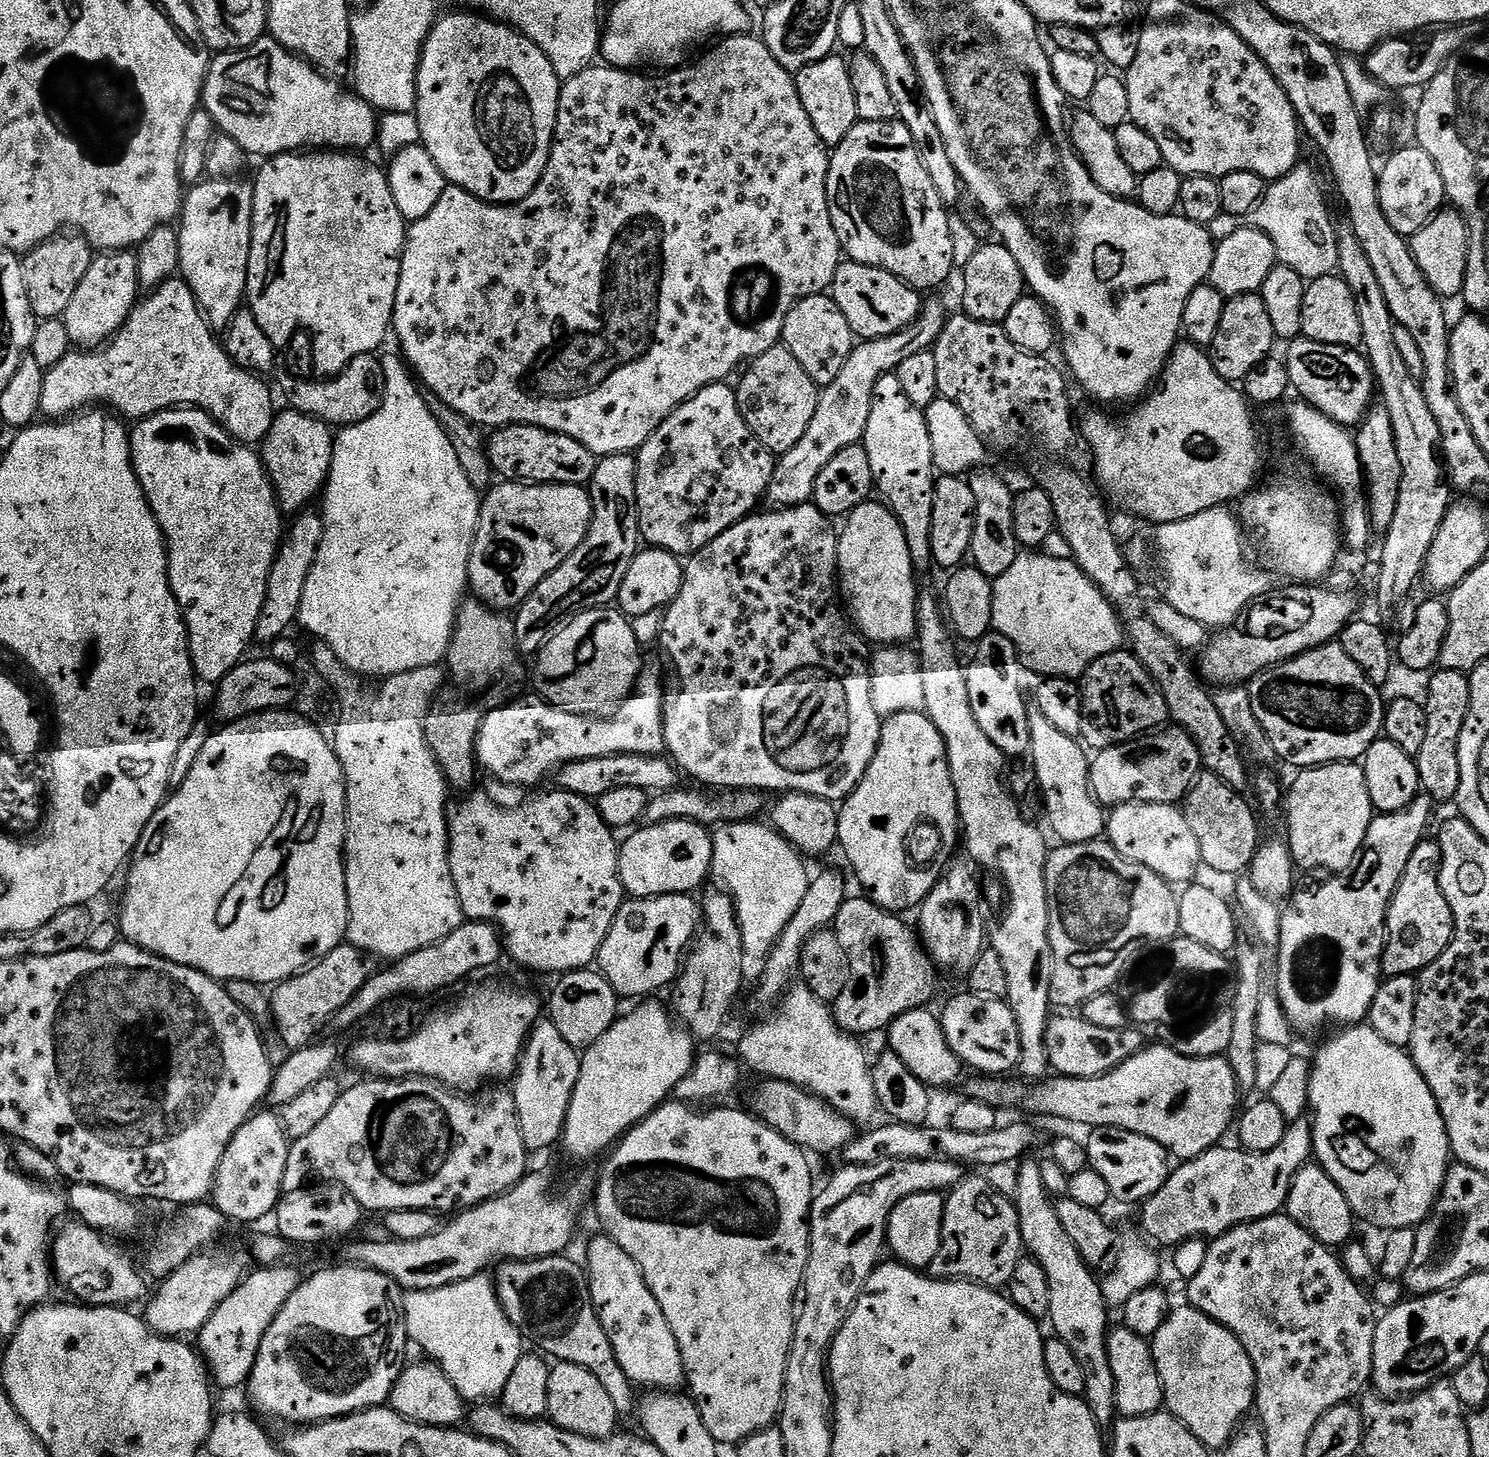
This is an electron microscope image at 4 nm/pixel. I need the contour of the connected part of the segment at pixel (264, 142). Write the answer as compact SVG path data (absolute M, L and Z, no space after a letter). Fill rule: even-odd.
M265 38L237 52L219 53L208 65L202 106L223 135L234 138L249 157L271 158L301 150L360 150L377 143L378 113L359 96L336 85L335 79L287 52L278 41Z

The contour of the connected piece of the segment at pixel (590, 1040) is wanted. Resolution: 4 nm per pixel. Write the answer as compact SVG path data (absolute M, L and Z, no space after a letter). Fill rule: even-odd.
M581 970L579 972L565 972L552 988L552 997L546 1000L547 1019L558 1026L558 1034L570 1042L578 1050L587 1050L610 1030L610 1026L621 1015L621 997L617 996L614 986L596 970Z

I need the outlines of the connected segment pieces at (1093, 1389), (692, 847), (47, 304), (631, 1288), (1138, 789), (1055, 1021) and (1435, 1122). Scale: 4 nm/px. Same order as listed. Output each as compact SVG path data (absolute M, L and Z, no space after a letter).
M1028 1158L1018 1168L1018 1190L1014 1203L1020 1215L1020 1233L1027 1255L1037 1260L1046 1270L1050 1282L1050 1310L1047 1319L1052 1320L1055 1339L1066 1342L1074 1350L1078 1363L1086 1374L1086 1390L1082 1397L1088 1408L1096 1415L1096 1422L1108 1426L1117 1419L1114 1398L1114 1374L1110 1371L1108 1357L1108 1311L1110 1305L1104 1298L1104 1290L1097 1273L1078 1254L1078 1246L1066 1234L1066 1226L1058 1222L1053 1197L1042 1182L1041 1161Z
M667 820L661 824L637 827L632 834L625 844L623 841L619 845L620 881L629 897L645 900L651 896L692 894L704 879L709 879L712 870L712 832L705 825L695 824L693 820Z
M79 234L57 235L45 244L39 244L23 257L22 274L26 282L26 298L30 298L30 310L37 321L58 320L63 317L82 278L86 278L86 270L90 270L93 259L92 245Z
M607 1234L599 1235L588 1244L588 1292L602 1322L602 1330L606 1330L610 1346L614 1346L614 1354L618 1354L622 1370L626 1370L633 1385L644 1390L683 1389L686 1381L682 1350L678 1350L674 1330L670 1330L670 1322L666 1322L658 1298L650 1294L634 1258Z
M1175 726L1153 731L1126 744L1101 748L1090 763L1092 793L1105 806L1130 802L1179 805L1202 772L1198 746L1188 732Z
M1056 1014L1048 1021L1046 1030L1046 1050L1049 1065L1059 1075L1074 1078L1094 1078L1114 1070L1126 1058L1143 1052L1146 1041L1139 1027L1129 1026L1122 1030L1102 1030L1084 1020L1080 1014Z
M1367 1023L1345 1027L1332 1036L1314 1057L1309 1080L1309 1105L1314 1117L1312 1150L1315 1163L1334 1178L1346 1194L1352 1215L1368 1224L1416 1228L1432 1212L1448 1177L1452 1147L1438 1102L1405 1049L1390 1046Z

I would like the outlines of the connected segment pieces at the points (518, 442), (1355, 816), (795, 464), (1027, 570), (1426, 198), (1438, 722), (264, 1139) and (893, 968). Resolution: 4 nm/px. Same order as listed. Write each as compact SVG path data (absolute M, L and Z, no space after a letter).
M507 424L487 437L488 457L493 473L508 482L518 484L579 484L592 483L598 457L582 442L574 442L566 434L542 430L529 424Z
M1356 762L1319 764L1317 768L1306 768L1297 771L1295 775L1296 781L1288 792L1288 836L1286 835L1286 843L1292 849L1292 859L1301 869L1329 868L1329 873L1343 873L1361 855L1366 830L1374 815L1370 790L1366 790L1364 769Z
M925 299L920 315L908 328L898 334L890 334L886 338L865 340L853 347L850 358L846 358L846 366L823 388L818 402L818 410L814 410L814 418L810 418L810 426L806 426L806 434L798 441L794 450L783 453L776 460L776 469L770 478L770 486L766 497L773 509L793 508L799 504L807 504L814 494L814 482L822 469L830 463L830 458L838 454L838 450L846 450L846 446L854 446L864 439L866 422L870 419L870 406L874 386L880 376L895 373L897 366L910 358L910 354L929 351L935 345L938 334L942 334L946 311L936 300Z
M1044 550L1021 551L1014 558L1014 566L1010 566L1006 574L992 580L992 597L993 629L1014 642L1021 664L1029 673L1037 672L1037 677L1083 677L1085 670L1098 662L1098 658L1121 651L1125 647L1126 633L1116 605L1071 558L1063 560L1060 556L1047 556Z
M1418 146L1400 148L1389 158L1378 172L1378 198L1382 214L1390 221L1390 226L1406 238L1411 238L1430 218L1445 207L1446 197L1442 186L1442 174L1426 150Z
M1440 668L1431 673L1432 681L1428 684L1426 710L1426 738L1422 750L1415 756L1420 787L1433 801L1455 801L1458 794L1458 782L1462 782L1462 766L1458 766L1458 746L1462 738L1462 726L1470 710L1471 679L1465 673L1449 668Z
M257 1111L242 1127L222 1154L212 1187L211 1203L223 1214L225 1221L237 1220L252 1224L263 1216L271 1217L284 1192L286 1158L290 1141L275 1111Z
M849 895L834 921L836 937L838 942L842 942L842 950L848 959L849 981L846 990L834 1001L831 1009L832 1017L843 1032L864 1038L867 1032L883 1033L899 1016L910 1010L931 1005L932 995L936 992L938 972L913 925L911 928L897 913L879 908L871 898L860 896Z

